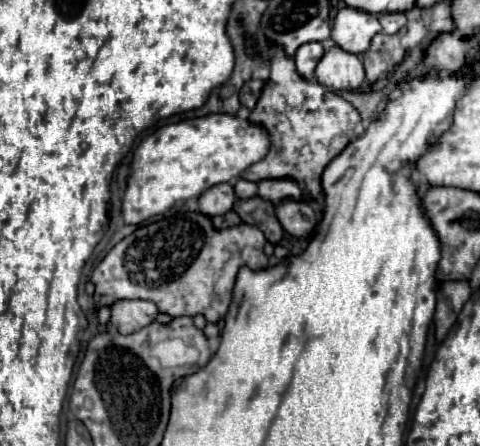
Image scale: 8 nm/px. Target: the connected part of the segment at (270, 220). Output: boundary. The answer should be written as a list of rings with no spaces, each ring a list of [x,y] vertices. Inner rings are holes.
[[[253,196],[249,200],[237,200],[233,210],[241,216],[243,222],[255,224],[263,230],[269,242],[279,242],[283,236],[283,228],[279,226],[279,220],[275,218],[275,206],[259,196]]]

